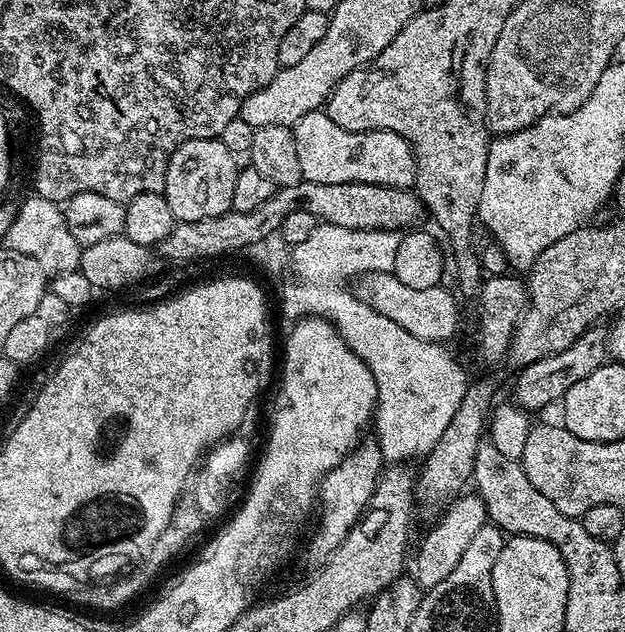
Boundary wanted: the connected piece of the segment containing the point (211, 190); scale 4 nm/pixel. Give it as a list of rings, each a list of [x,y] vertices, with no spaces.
[[[220,137],[196,138],[179,144],[169,158],[163,191],[177,221],[194,222],[229,213],[235,200],[237,162],[238,159],[229,151],[227,144],[221,142]]]

